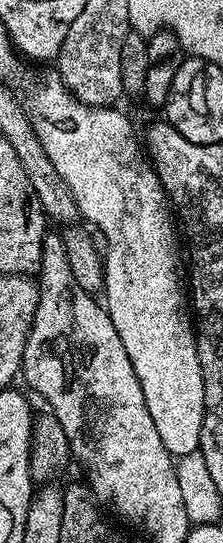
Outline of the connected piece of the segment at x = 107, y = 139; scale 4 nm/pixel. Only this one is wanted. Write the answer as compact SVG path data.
M53 69L34 81L29 96L24 96L23 106L29 112L39 145L43 145L59 177L67 181L67 189L71 189L80 218L85 218L86 224L94 223L101 230L103 243L105 238L103 303L119 333L119 341L123 341L123 349L127 349L127 357L131 357L135 377L139 377L139 385L143 389L143 401L147 401L147 413L151 413L151 421L155 421L155 429L159 429L163 445L174 457L198 450L205 416L205 386L197 356L195 323L183 286L183 259L177 256L179 231L157 172L150 160L143 157L138 136L137 139L133 136L132 121L113 107L88 107L86 103L79 102Z

